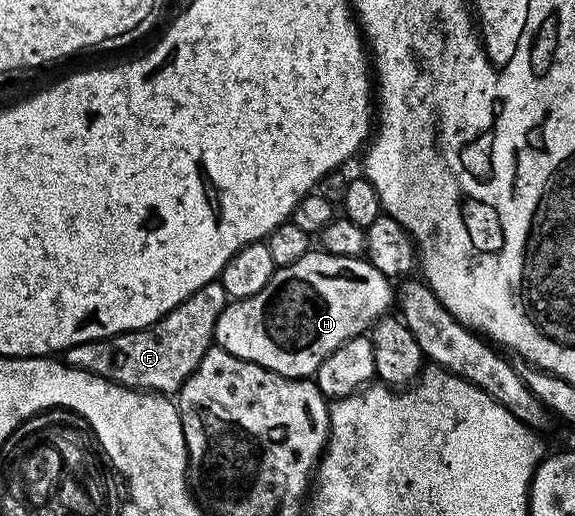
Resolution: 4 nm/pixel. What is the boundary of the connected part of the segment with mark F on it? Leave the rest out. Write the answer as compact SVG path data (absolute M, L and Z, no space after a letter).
M219 280L211 281L198 291L194 291L194 295L187 297L182 304L174 307L165 317L158 318L153 325L147 325L145 329L135 329L129 333L119 333L106 339L78 343L64 350L62 360L65 365L93 373L116 385L125 385L128 389L165 395L179 394L186 379L196 370L198 363L202 363L202 355L206 355L206 351L213 348L218 315L222 315L229 300L229 295L220 285Z

